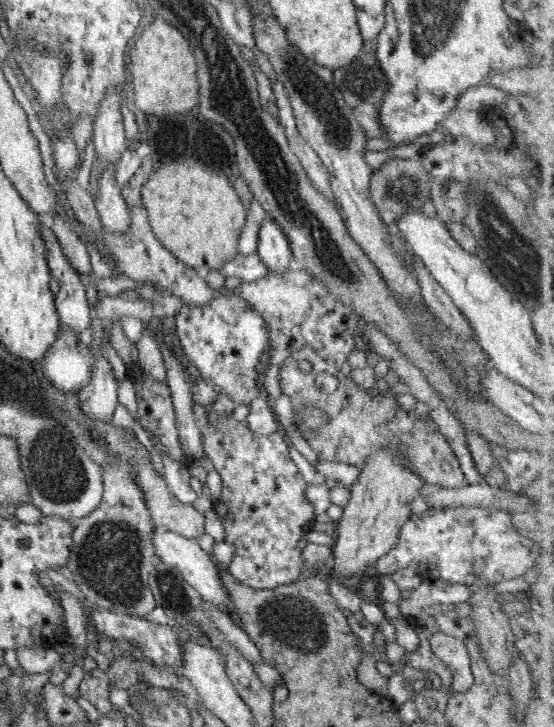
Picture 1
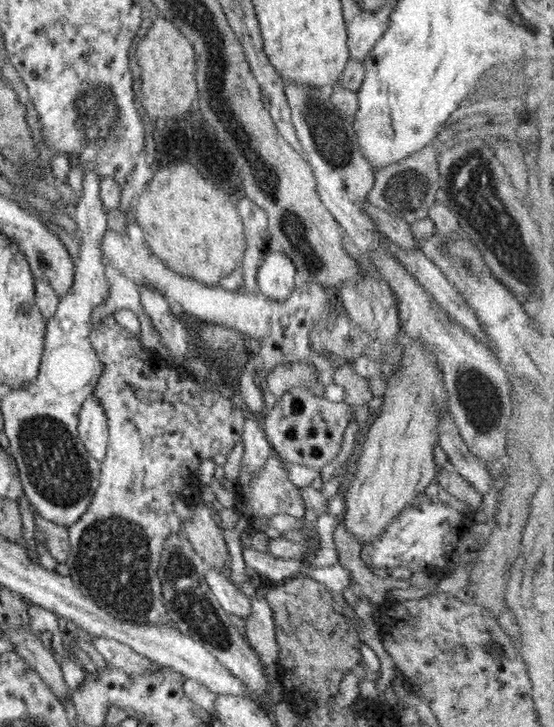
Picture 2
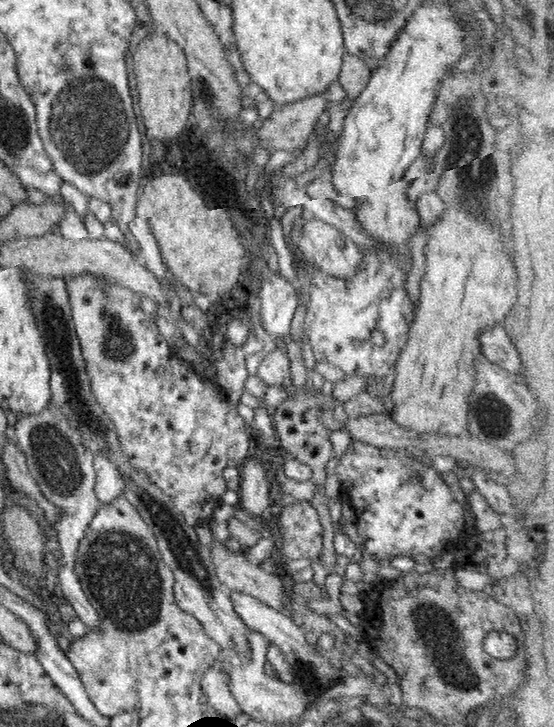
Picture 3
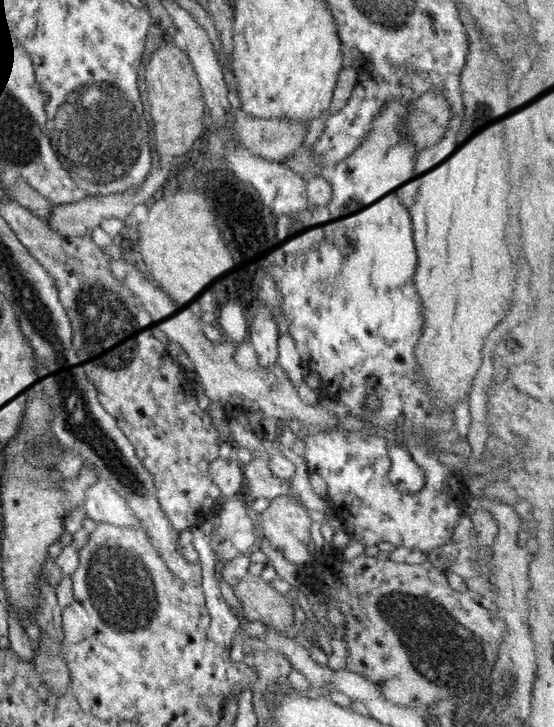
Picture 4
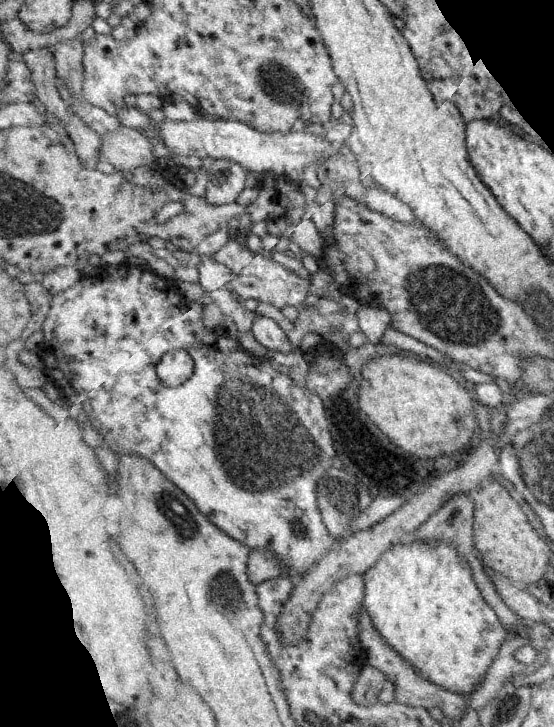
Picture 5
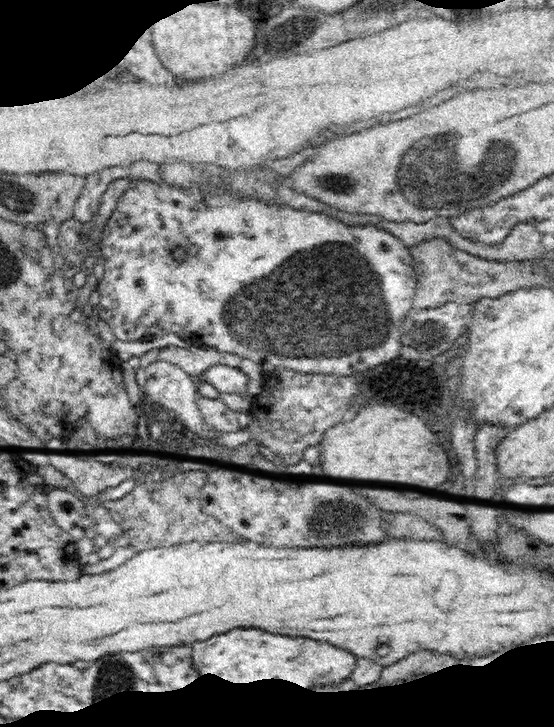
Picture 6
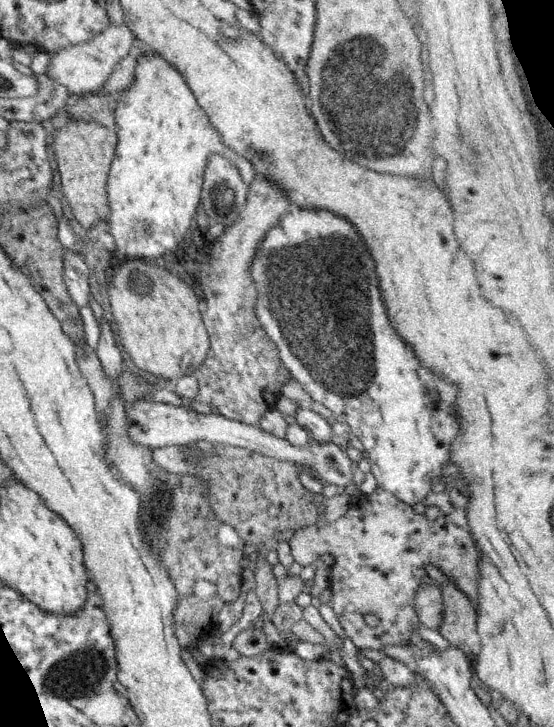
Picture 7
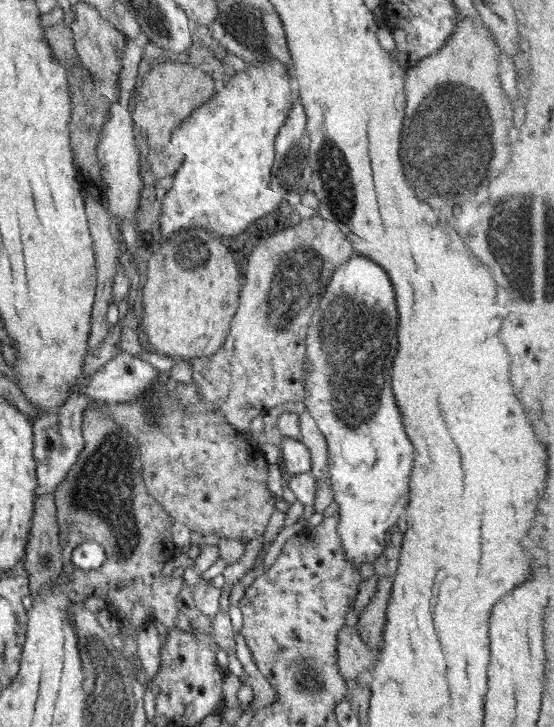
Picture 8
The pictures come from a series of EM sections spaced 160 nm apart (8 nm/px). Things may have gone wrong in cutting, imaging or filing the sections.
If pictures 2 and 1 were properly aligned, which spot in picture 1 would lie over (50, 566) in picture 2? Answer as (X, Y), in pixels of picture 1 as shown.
(47, 569)

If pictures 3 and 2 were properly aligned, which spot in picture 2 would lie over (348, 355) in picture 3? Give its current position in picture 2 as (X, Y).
(341, 361)

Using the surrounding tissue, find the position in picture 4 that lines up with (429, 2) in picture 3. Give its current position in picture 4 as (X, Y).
(439, 5)

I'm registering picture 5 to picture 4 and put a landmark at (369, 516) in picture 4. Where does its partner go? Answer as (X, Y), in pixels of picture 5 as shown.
(115, 280)

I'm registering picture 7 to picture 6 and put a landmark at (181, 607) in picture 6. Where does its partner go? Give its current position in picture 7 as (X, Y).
(115, 573)

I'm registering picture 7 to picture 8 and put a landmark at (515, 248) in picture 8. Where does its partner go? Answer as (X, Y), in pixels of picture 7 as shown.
(463, 161)

